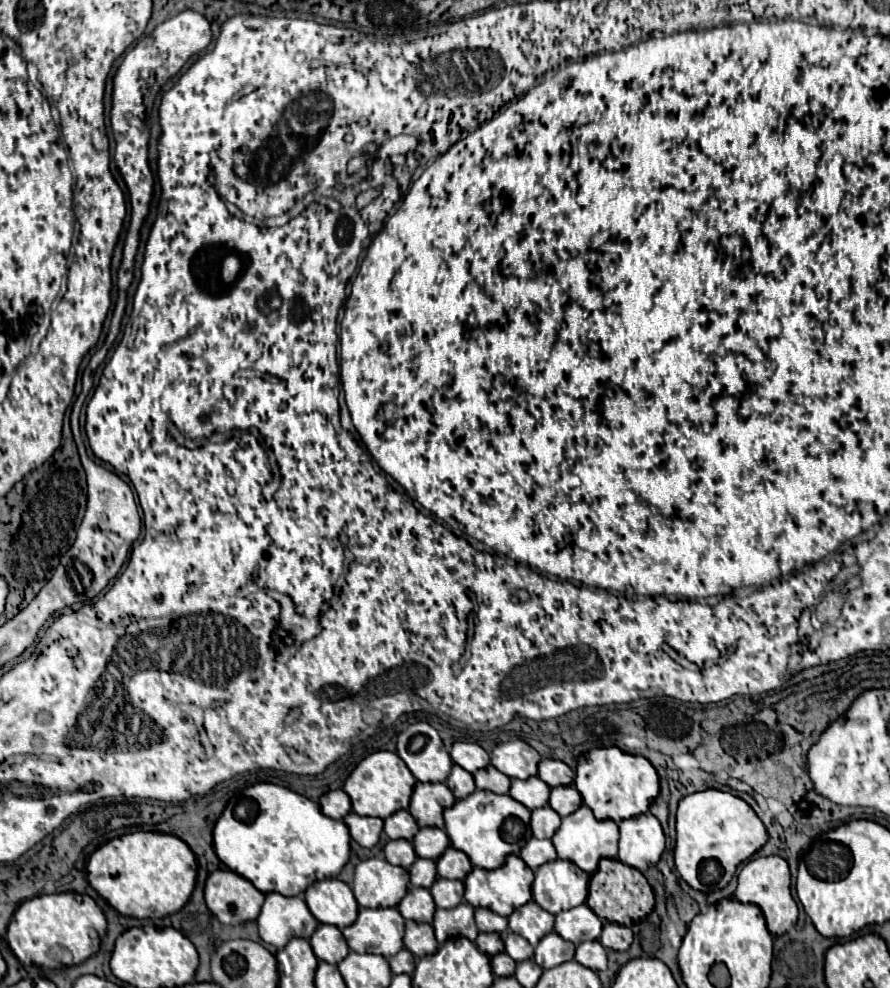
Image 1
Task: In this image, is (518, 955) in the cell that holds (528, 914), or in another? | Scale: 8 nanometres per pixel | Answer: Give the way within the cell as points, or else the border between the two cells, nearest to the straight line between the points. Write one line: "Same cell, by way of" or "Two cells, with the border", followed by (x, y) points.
Two cells, with the border (509, 931), (523, 936), (535, 947)

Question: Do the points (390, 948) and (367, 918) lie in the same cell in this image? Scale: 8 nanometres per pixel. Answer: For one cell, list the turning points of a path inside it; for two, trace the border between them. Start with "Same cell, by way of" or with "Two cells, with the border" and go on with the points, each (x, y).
Same cell, by way of (390, 940)

